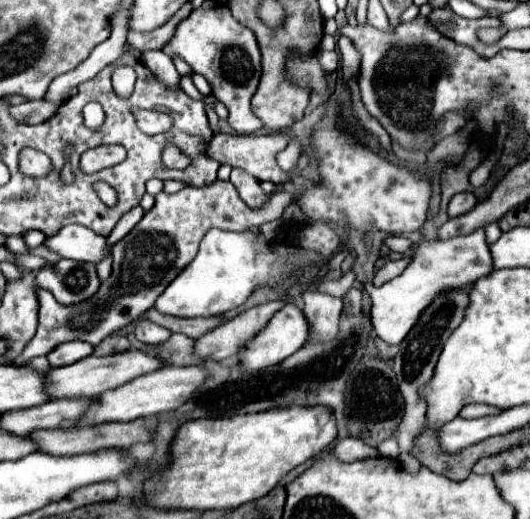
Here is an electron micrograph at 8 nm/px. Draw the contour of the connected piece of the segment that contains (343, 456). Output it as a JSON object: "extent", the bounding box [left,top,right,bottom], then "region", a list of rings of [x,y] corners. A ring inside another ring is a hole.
{"extent":[330,438,378,462],"region":[[[342,438],[334,444],[334,448],[330,450],[332,456],[336,456],[338,460],[342,462],[354,462],[354,460],[362,460],[362,458],[372,458],[372,456],[378,456],[378,450],[364,444],[362,440],[358,438]]]}

